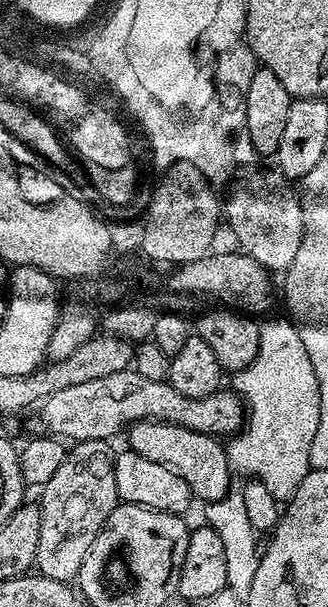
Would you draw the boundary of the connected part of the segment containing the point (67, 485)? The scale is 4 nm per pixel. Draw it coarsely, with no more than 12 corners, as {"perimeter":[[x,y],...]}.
{"perimeter":[[78,441],[40,490],[35,569],[66,583],[119,503],[115,449]]}

